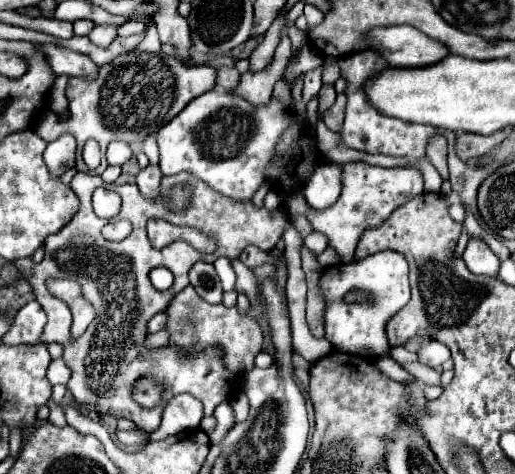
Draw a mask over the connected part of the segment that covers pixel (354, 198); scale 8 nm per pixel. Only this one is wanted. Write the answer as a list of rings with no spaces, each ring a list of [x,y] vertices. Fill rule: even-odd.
[[[349,162],[343,166],[341,196],[333,206],[325,210],[315,210],[309,208],[309,204],[301,194],[291,194],[285,200],[283,210],[287,212],[289,220],[305,216],[311,222],[313,230],[323,232],[329,238],[329,246],[337,250],[341,260],[351,262],[361,234],[367,228],[381,226],[393,210],[397,210],[401,204],[409,202],[417,194],[423,194],[423,178],[415,168],[381,168],[381,166],[369,166],[365,162]]]

